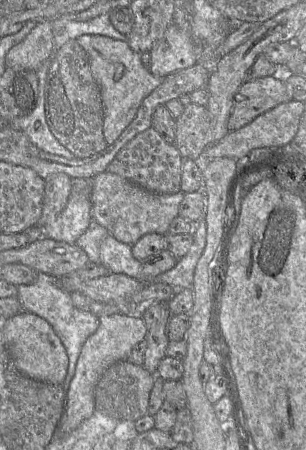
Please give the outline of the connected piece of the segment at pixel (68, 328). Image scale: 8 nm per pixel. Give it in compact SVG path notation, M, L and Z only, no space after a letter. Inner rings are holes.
M38 273L33 283L18 285L17 290L17 298L23 310L45 319L52 326L66 349L68 368L62 387L67 392L75 374L76 363L82 346L87 338L98 329L99 318L90 311L83 311L76 308L71 301L71 293L62 287L60 278L56 278L50 274Z

